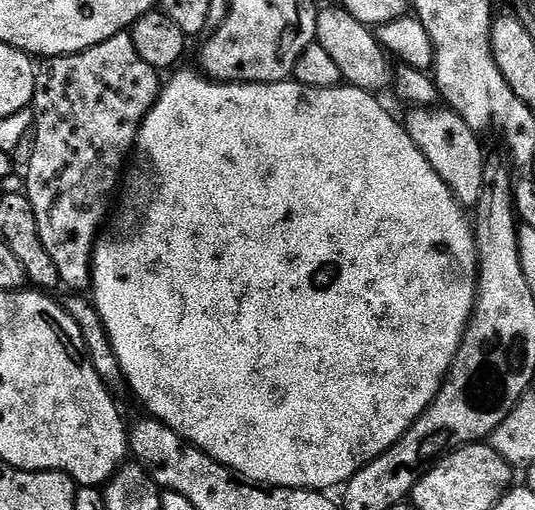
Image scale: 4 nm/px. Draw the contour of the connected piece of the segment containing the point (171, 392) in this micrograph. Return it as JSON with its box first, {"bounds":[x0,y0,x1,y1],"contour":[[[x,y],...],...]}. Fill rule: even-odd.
{"bounds":[90,68,479,491],"contour":[[[180,68],[180,69],[179,69],[179,70],[178,70],[178,71],[175,71],[175,72],[172,72],[172,73],[171,73],[171,74],[170,74],[170,76],[168,76],[168,77],[171,77],[171,76],[172,76],[172,77],[171,77],[171,78],[169,78],[169,79],[168,79],[168,81],[167,81],[167,78],[166,78],[166,81],[165,81],[165,84],[164,84],[164,85],[163,85],[163,86],[162,86],[162,88],[160,88],[160,90],[159,90],[159,98],[157,98],[157,100],[156,100],[156,101],[155,101],[155,105],[154,105],[154,106],[153,106],[153,108],[151,108],[151,109],[150,109],[150,111],[149,111],[149,112],[148,112],[148,113],[147,113],[147,118],[145,118],[145,119],[144,119],[144,120],[143,120],[143,125],[142,125],[142,127],[141,127],[141,128],[140,128],[140,129],[139,129],[139,140],[138,140],[138,141],[136,141],[136,142],[135,142],[135,147],[134,147],[134,150],[133,150],[133,156],[132,156],[132,157],[131,157],[131,158],[130,158],[130,161],[129,161],[129,164],[128,164],[128,165],[127,165],[127,166],[126,166],[126,169],[125,169],[125,176],[124,176],[124,177],[123,177],[123,178],[122,178],[122,181],[121,181],[121,192],[120,192],[120,193],[119,193],[119,194],[118,194],[118,197],[117,197],[117,202],[118,202],[118,201],[119,201],[119,206],[117,206],[117,207],[116,207],[116,209],[115,209],[115,206],[114,206],[114,209],[113,209],[113,216],[112,216],[112,217],[111,217],[111,218],[110,218],[110,220],[108,220],[108,221],[107,221],[107,222],[106,222],[106,225],[105,225],[105,228],[104,228],[104,229],[103,229],[103,230],[102,230],[102,232],[100,232],[100,234],[99,234],[99,236],[98,236],[98,238],[97,238],[97,240],[96,240],[96,243],[95,243],[95,256],[94,256],[94,257],[92,257],[92,259],[91,259],[91,283],[90,283],[90,288],[91,288],[91,289],[92,289],[92,290],[94,290],[94,289],[95,289],[95,297],[94,297],[94,296],[93,296],[93,304],[94,304],[94,306],[95,306],[95,310],[97,310],[97,311],[98,311],[98,312],[99,312],[99,314],[100,314],[100,315],[101,315],[101,319],[102,319],[102,320],[103,320],[103,326],[104,326],[104,327],[105,327],[105,331],[106,331],[106,332],[107,332],[107,334],[108,334],[108,335],[109,335],[109,339],[110,339],[110,340],[111,340],[111,349],[112,349],[112,351],[113,351],[113,352],[115,352],[115,357],[116,357],[116,359],[117,359],[117,360],[118,360],[118,361],[119,361],[119,371],[120,371],[120,374],[121,374],[121,377],[122,377],[122,380],[124,380],[124,379],[125,379],[125,380],[127,380],[127,385],[128,385],[128,387],[129,387],[129,388],[131,388],[131,389],[132,389],[132,391],[133,391],[133,392],[135,392],[135,393],[136,393],[136,395],[137,395],[137,396],[139,396],[139,401],[140,401],[140,403],[141,403],[141,404],[143,404],[143,405],[144,405],[144,407],[145,407],[145,408],[147,408],[147,409],[144,409],[144,410],[146,410],[146,412],[147,412],[147,413],[148,413],[148,414],[150,414],[150,416],[152,416],[152,417],[154,417],[154,418],[155,418],[155,420],[156,420],[156,421],[164,421],[164,422],[165,422],[165,423],[166,423],[166,425],[168,425],[168,427],[170,427],[170,429],[172,429],[172,430],[173,430],[173,431],[174,431],[174,433],[180,433],[180,434],[181,434],[181,435],[182,435],[182,437],[183,437],[183,438],[185,438],[185,439],[186,439],[186,440],[187,440],[187,441],[189,441],[189,442],[191,442],[191,444],[192,444],[192,445],[195,445],[195,446],[196,446],[196,447],[197,447],[197,448],[198,448],[198,449],[200,449],[200,451],[201,451],[201,452],[203,452],[203,453],[207,453],[207,454],[209,454],[209,456],[211,456],[211,458],[212,458],[212,459],[213,459],[213,460],[215,460],[215,461],[216,461],[216,462],[217,462],[217,463],[221,463],[221,464],[222,464],[222,465],[224,465],[224,466],[225,466],[225,467],[229,467],[229,468],[230,468],[230,469],[232,469],[232,470],[233,470],[233,471],[237,471],[237,472],[238,472],[238,473],[240,473],[240,474],[241,474],[241,475],[245,475],[245,476],[246,476],[246,477],[247,477],[247,478],[248,478],[248,479],[250,479],[250,480],[251,480],[251,481],[256,481],[256,482],[257,482],[257,483],[261,483],[261,484],[262,484],[262,485],[276,485],[276,486],[277,486],[277,487],[289,487],[289,488],[290,488],[290,489],[317,489],[317,490],[320,490],[320,491],[331,491],[331,488],[333,488],[333,487],[334,487],[334,485],[336,485],[336,487],[342,487],[342,486],[344,486],[344,485],[346,485],[346,484],[347,484],[347,480],[349,480],[349,478],[351,478],[351,477],[352,477],[352,475],[353,475],[353,474],[355,474],[355,473],[356,473],[356,471],[358,471],[358,469],[360,469],[360,468],[361,468],[361,467],[365,467],[365,466],[366,466],[366,465],[367,465],[367,464],[369,464],[369,463],[370,463],[370,461],[372,461],[372,460],[373,460],[373,459],[377,459],[377,458],[378,458],[378,457],[380,457],[380,456],[381,456],[381,454],[382,454],[382,453],[383,453],[383,452],[384,452],[384,451],[385,451],[385,450],[387,450],[387,449],[388,449],[388,448],[389,448],[389,447],[393,447],[393,446],[394,446],[394,445],[396,445],[396,443],[398,443],[398,442],[399,442],[399,440],[400,440],[400,439],[402,439],[402,438],[403,438],[403,437],[404,437],[404,435],[405,435],[405,434],[407,434],[407,432],[408,432],[408,431],[409,431],[409,427],[410,427],[410,426],[411,426],[411,425],[412,425],[412,424],[413,424],[413,422],[414,422],[414,421],[416,421],[416,420],[417,420],[417,418],[418,418],[418,417],[419,417],[419,416],[421,416],[421,415],[422,415],[422,413],[424,413],[424,412],[425,412],[425,410],[426,410],[426,409],[427,409],[427,408],[428,408],[428,407],[429,407],[429,406],[431,406],[431,404],[432,404],[432,403],[433,403],[433,399],[434,399],[434,398],[435,398],[435,397],[436,397],[436,396],[437,396],[437,394],[438,394],[438,393],[439,393],[439,388],[440,388],[440,387],[442,387],[442,386],[443,386],[443,382],[444,382],[444,381],[446,381],[446,380],[447,380],[447,372],[448,372],[448,371],[449,371],[449,370],[450,370],[450,369],[451,369],[451,364],[452,364],[452,363],[453,363],[453,359],[454,359],[454,358],[455,358],[455,356],[456,356],[456,355],[457,355],[457,351],[458,351],[458,350],[459,350],[459,344],[460,344],[460,343],[461,343],[461,342],[463,342],[463,332],[465,332],[465,330],[466,330],[466,329],[467,329],[467,323],[468,323],[468,321],[470,321],[470,320],[471,320],[471,313],[472,313],[472,312],[473,312],[473,311],[474,311],[474,310],[475,310],[475,294],[476,294],[476,292],[477,292],[477,278],[478,278],[478,276],[479,276],[479,253],[478,253],[478,251],[476,251],[476,249],[475,249],[475,234],[474,234],[474,232],[473,232],[473,225],[472,225],[472,222],[471,222],[471,221],[470,221],[470,220],[469,220],[469,217],[468,217],[468,214],[467,214],[467,217],[466,217],[466,215],[465,215],[465,214],[463,214],[463,213],[466,213],[466,212],[465,212],[465,209],[464,209],[464,206],[462,206],[462,205],[460,205],[460,203],[459,203],[459,201],[458,201],[458,200],[457,200],[457,199],[456,199],[456,197],[455,197],[455,196],[454,196],[454,195],[453,195],[453,191],[449,191],[449,187],[448,187],[448,186],[447,186],[447,185],[446,185],[446,183],[444,183],[444,182],[443,182],[443,180],[442,180],[442,179],[441,179],[441,175],[437,175],[437,171],[433,171],[433,167],[432,167],[432,166],[431,166],[431,164],[430,164],[430,163],[429,163],[429,159],[425,159],[425,155],[421,155],[421,151],[420,151],[420,150],[419,150],[419,148],[418,148],[418,147],[417,147],[417,143],[413,143],[413,139],[412,139],[412,138],[411,138],[411,136],[410,136],[410,135],[409,135],[409,131],[408,131],[408,130],[407,130],[407,126],[406,126],[406,124],[404,124],[404,122],[403,122],[403,121],[402,121],[402,120],[400,120],[400,118],[399,118],[399,121],[398,121],[398,119],[397,119],[397,118],[395,118],[395,117],[394,117],[394,115],[393,115],[393,114],[391,114],[391,113],[390,113],[390,111],[389,111],[389,110],[387,110],[387,109],[386,109],[386,107],[385,107],[385,106],[383,106],[383,105],[382,105],[382,103],[381,103],[381,102],[379,102],[379,100],[380,100],[380,98],[379,98],[379,97],[378,97],[378,96],[376,96],[376,94],[374,94],[374,93],[367,93],[367,92],[366,92],[366,91],[365,91],[365,90],[363,90],[363,89],[354,89],[354,88],[353,88],[353,86],[351,86],[351,85],[348,85],[348,84],[346,84],[346,83],[343,83],[343,84],[340,84],[340,85],[339,85],[339,86],[338,86],[338,87],[336,87],[336,88],[333,88],[333,89],[318,89],[318,88],[317,88],[317,87],[305,87],[305,86],[304,86],[304,85],[302,85],[302,83],[300,83],[300,82],[299,82],[299,81],[296,81],[296,80],[294,80],[294,79],[288,79],[288,80],[286,80],[286,81],[278,81],[278,82],[277,82],[277,83],[269,83],[269,84],[268,84],[268,85],[245,85],[245,84],[242,84],[242,83],[220,83],[220,82],[217,82],[217,81],[212,81],[212,80],[210,80],[210,79],[208,79],[208,78],[207,78],[207,77],[206,77],[206,76],[204,76],[204,74],[203,74],[203,73],[202,73],[202,72],[199,72],[199,71],[196,71],[196,73],[194,73],[194,71],[193,71],[193,70],[191,70],[191,69],[183,69],[183,70],[182,70],[182,69],[183,69],[183,68]]]}

